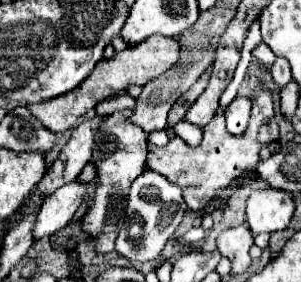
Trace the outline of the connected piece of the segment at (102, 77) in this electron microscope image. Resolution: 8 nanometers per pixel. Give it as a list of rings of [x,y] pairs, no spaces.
[[[149,36],[149,40],[143,40],[141,44],[127,46],[123,52],[115,52],[109,60],[99,60],[97,68],[73,90],[65,96],[57,96],[55,100],[39,102],[27,106],[29,112],[51,132],[65,132],[75,126],[75,120],[89,110],[93,110],[101,100],[115,96],[121,90],[129,90],[131,86],[145,86],[149,80],[159,78],[169,68],[175,68],[179,64],[179,40],[167,38],[167,36]]]

